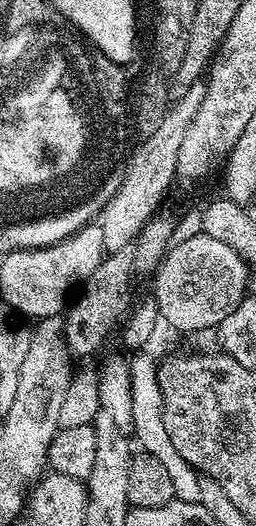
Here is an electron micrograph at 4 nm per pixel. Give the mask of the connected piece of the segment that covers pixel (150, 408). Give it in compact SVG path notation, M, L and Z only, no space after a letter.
M141 354L132 355L135 357L129 361L134 439L142 451L148 452L153 458L157 458L157 462L161 462L161 466L165 466L165 474L169 474L169 482L173 482L176 497L197 504L201 498L201 478L195 469L189 466L189 462L185 462L185 458L181 458L181 454L177 454L173 442L169 442L169 433L166 432L163 421L163 399L159 389L156 361L146 360L145 357L137 355Z

